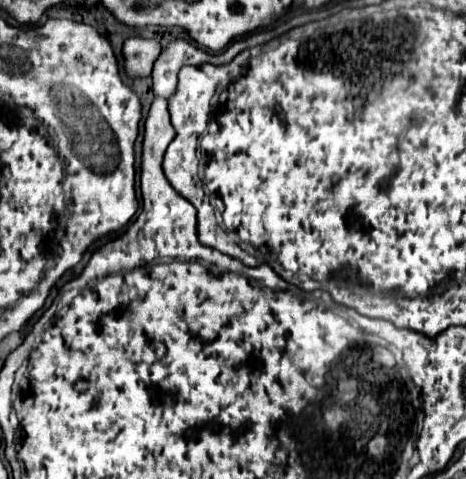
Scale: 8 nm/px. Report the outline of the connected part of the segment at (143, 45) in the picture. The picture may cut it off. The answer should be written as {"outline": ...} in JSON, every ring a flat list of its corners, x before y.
{"outline":[[129,37,123,45,125,71,133,77,145,77,151,73,155,59,159,57,161,45,157,39]]}

